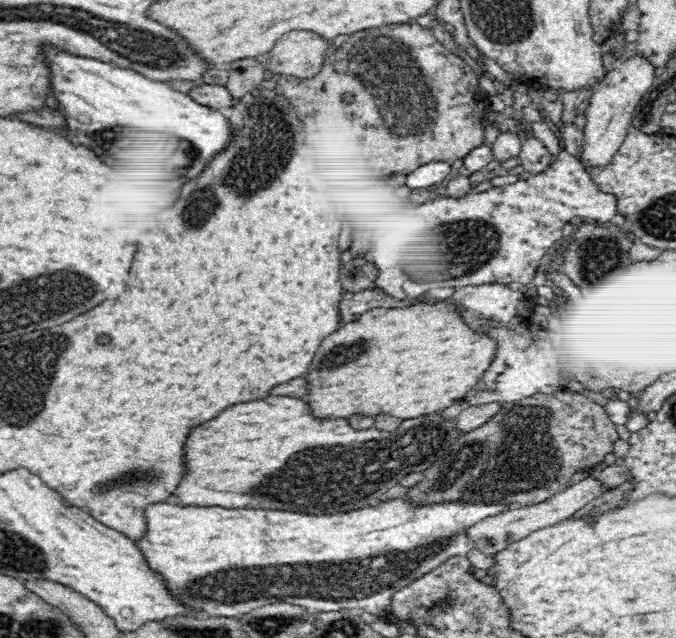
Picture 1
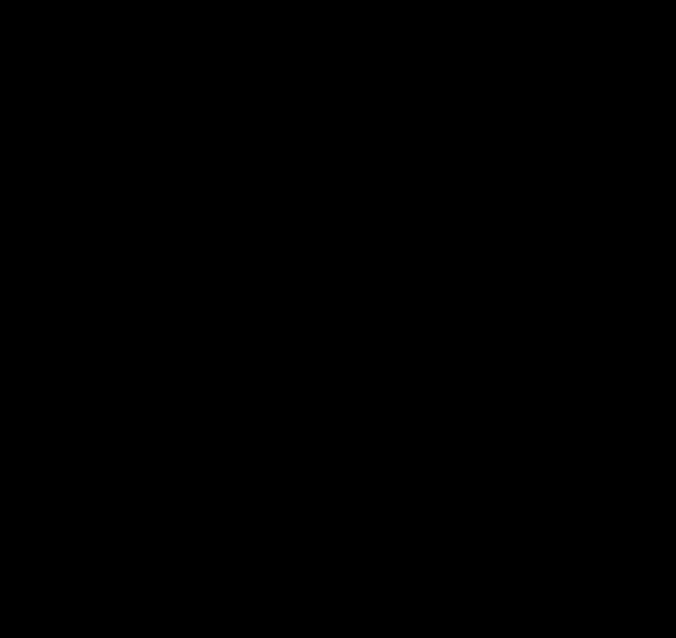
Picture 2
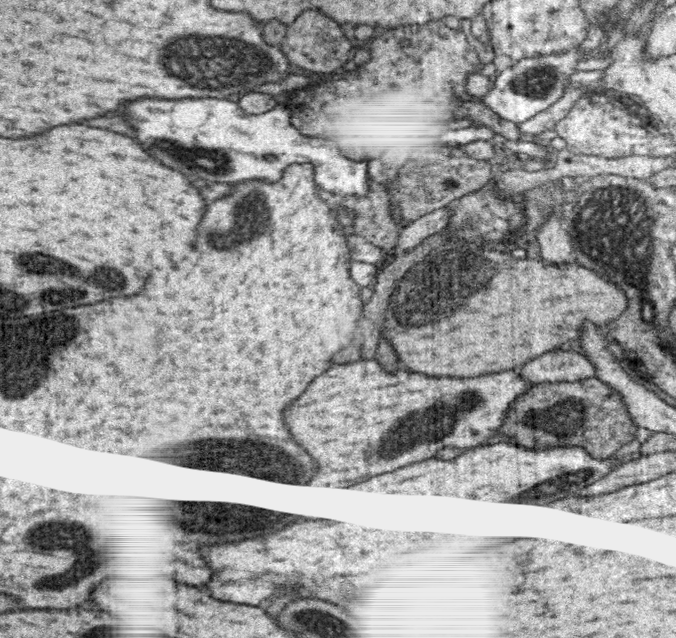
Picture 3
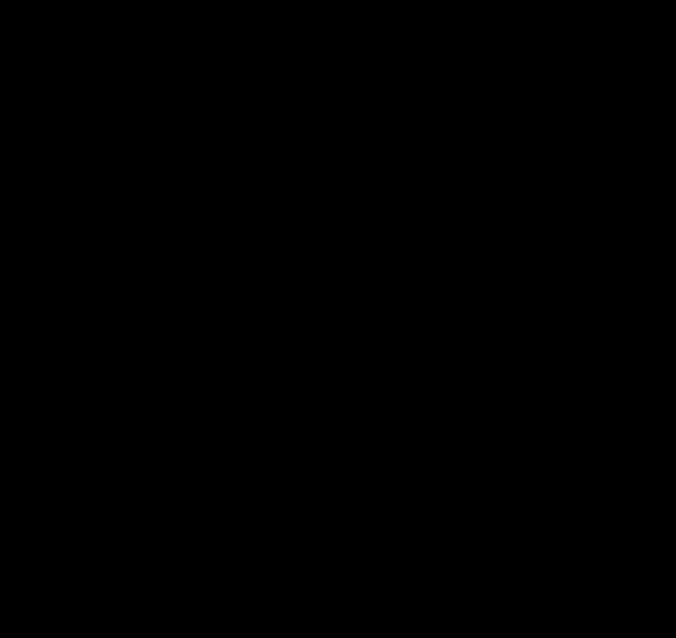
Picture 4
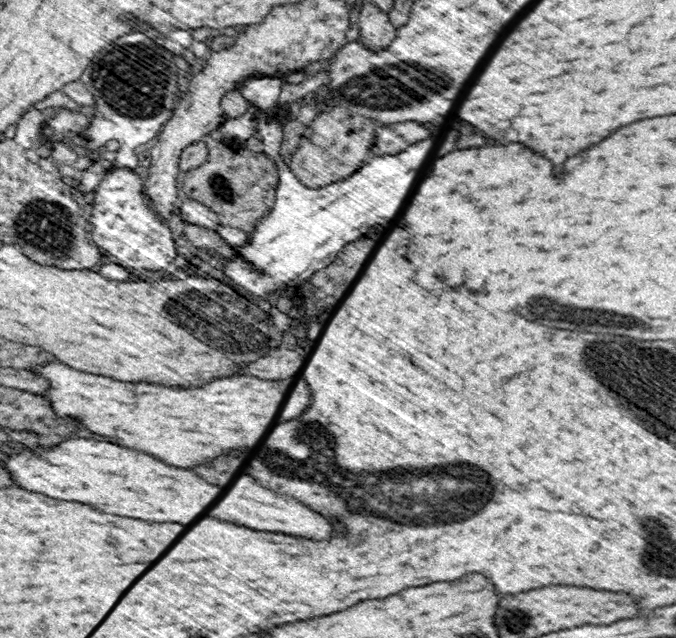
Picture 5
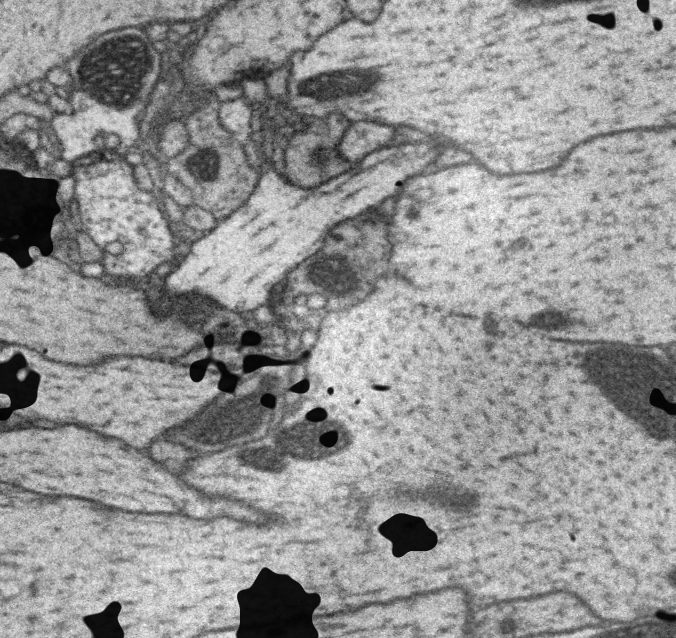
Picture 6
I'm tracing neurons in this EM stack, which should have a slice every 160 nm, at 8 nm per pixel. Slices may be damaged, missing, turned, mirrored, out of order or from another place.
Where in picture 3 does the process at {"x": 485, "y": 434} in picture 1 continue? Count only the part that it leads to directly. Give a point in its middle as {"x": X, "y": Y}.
{"x": 589, "y": 414}

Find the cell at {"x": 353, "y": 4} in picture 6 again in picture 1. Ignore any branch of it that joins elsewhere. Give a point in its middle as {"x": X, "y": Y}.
{"x": 301, "y": 54}

